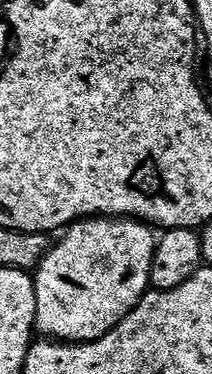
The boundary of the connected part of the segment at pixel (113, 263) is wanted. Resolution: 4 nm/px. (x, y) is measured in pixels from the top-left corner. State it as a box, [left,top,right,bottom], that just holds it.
[34,218,157,344]

